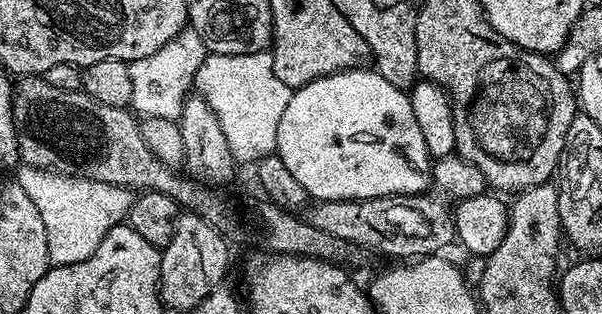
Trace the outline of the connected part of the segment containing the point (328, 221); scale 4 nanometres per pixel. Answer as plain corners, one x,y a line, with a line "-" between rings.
453,155
450,157
439,158
435,162
432,170
433,191
416,193
412,197
375,197
374,199
362,199
361,201
318,201
313,200
311,204
303,210
303,221
310,227
318,231
327,231
329,235
338,235
338,239
346,239
352,245
359,245
365,251
373,249
376,253
381,253
384,257
396,257
392,259
419,259
422,257
431,257
445,252
451,241
457,240
456,223
453,210
448,209
448,201
459,203
470,199
474,195
485,192
486,182
482,171
474,167
466,158

